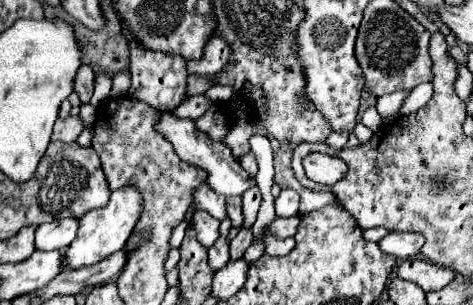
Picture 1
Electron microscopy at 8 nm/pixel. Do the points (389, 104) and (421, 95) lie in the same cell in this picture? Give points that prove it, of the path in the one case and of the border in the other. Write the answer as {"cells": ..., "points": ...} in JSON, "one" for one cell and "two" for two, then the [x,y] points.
{"cells":"two","points":[[398,113],[398,111],[401,109],[401,106],[403,106],[403,104],[405,103],[405,100],[408,99],[410,89]]}

